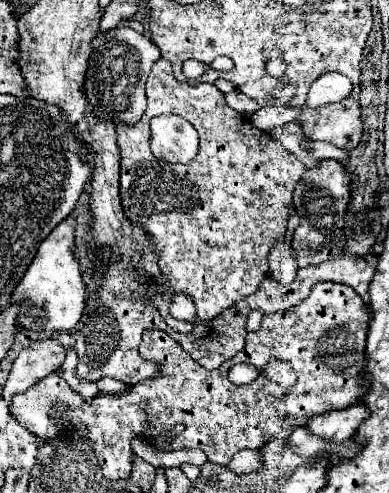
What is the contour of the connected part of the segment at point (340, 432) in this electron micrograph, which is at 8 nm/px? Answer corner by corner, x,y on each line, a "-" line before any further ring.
358,402
342,410
330,410
326,414
314,416
308,422
308,430
324,440
338,444
350,440
366,418
368,418
368,408
362,402

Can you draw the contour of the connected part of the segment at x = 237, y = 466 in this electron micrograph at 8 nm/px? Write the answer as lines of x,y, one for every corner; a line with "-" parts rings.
242,450
230,460
226,468
234,474
250,474
252,470
260,470
262,468
260,464
262,464
260,450

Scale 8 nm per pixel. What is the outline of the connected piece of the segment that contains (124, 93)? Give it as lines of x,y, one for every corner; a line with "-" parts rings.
126,26
112,28
94,36
92,54
88,60
88,72
84,80
84,94
88,104
94,106
94,114
112,124
138,124
146,110
144,84
152,70
152,64
160,58
160,50
152,42

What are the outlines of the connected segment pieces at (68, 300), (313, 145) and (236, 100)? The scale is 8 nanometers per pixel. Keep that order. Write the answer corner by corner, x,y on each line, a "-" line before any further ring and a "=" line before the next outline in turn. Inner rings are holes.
70,216
50,232
44,244
40,244
26,274
16,284
12,304
20,304
16,318
18,330
64,332
72,330
80,322
86,306
86,286
82,282
80,260
74,256
74,220
76,218
=
308,142
308,152
312,154
312,156
316,156
316,158
320,158
320,156
328,156
328,158
334,158
334,160
338,160
340,164
348,164
348,152
346,150
342,150
342,148
336,148
334,144
328,144
328,142
=
230,92
230,94
226,94
226,104
228,104
230,108
238,110
240,114
248,114
248,116
250,116
254,110
260,108
258,102
254,102
252,98
244,96
242,92

